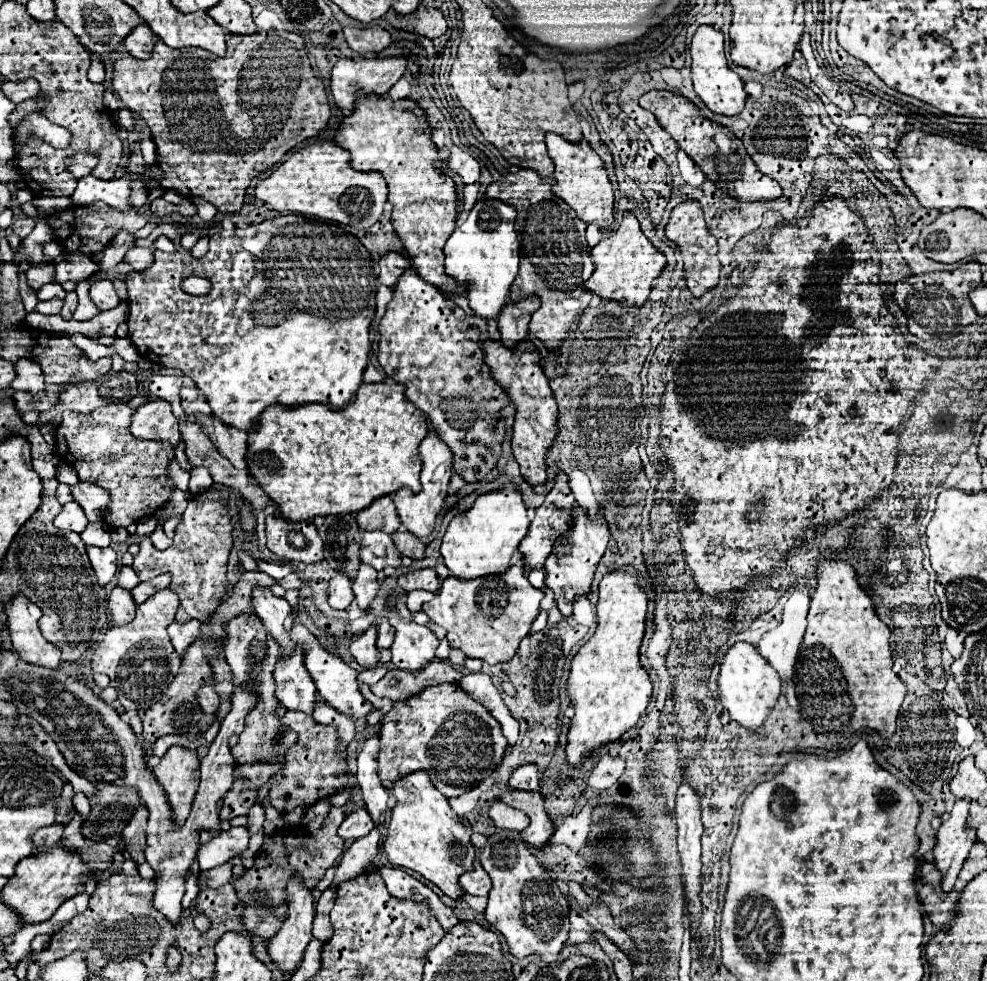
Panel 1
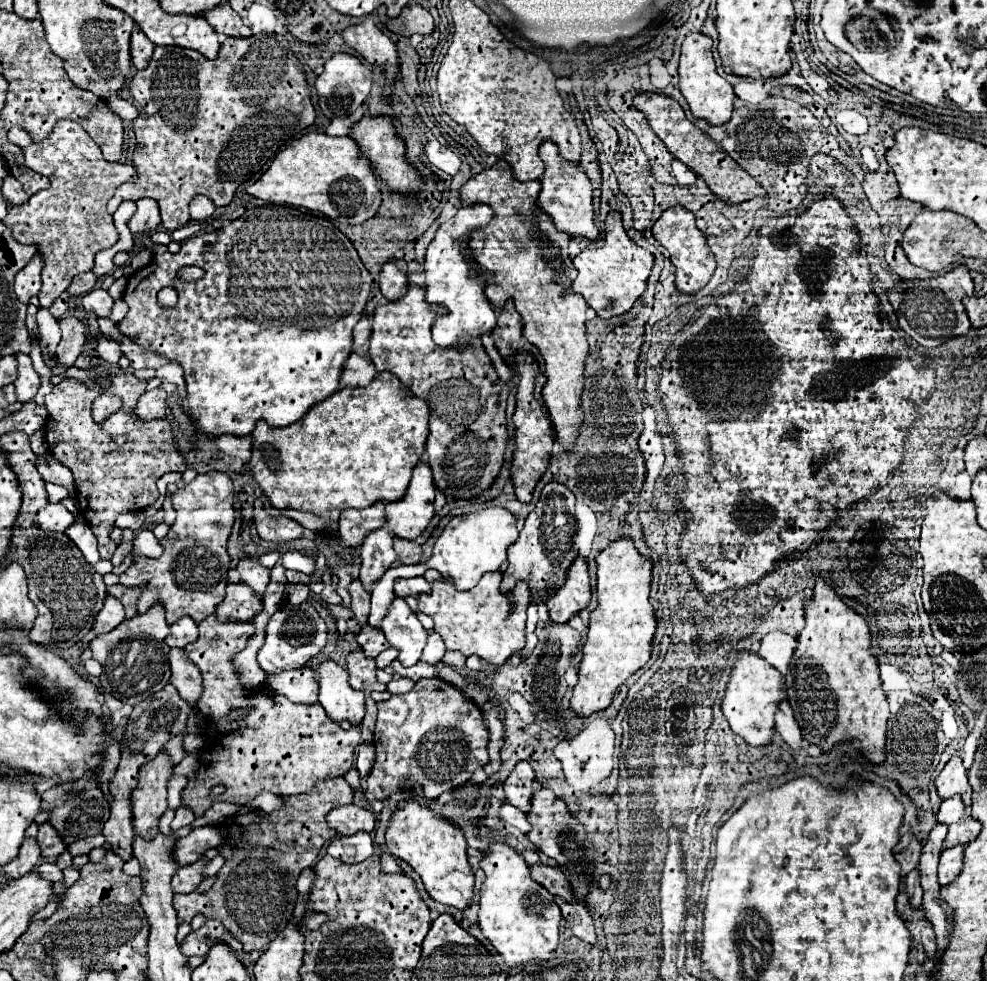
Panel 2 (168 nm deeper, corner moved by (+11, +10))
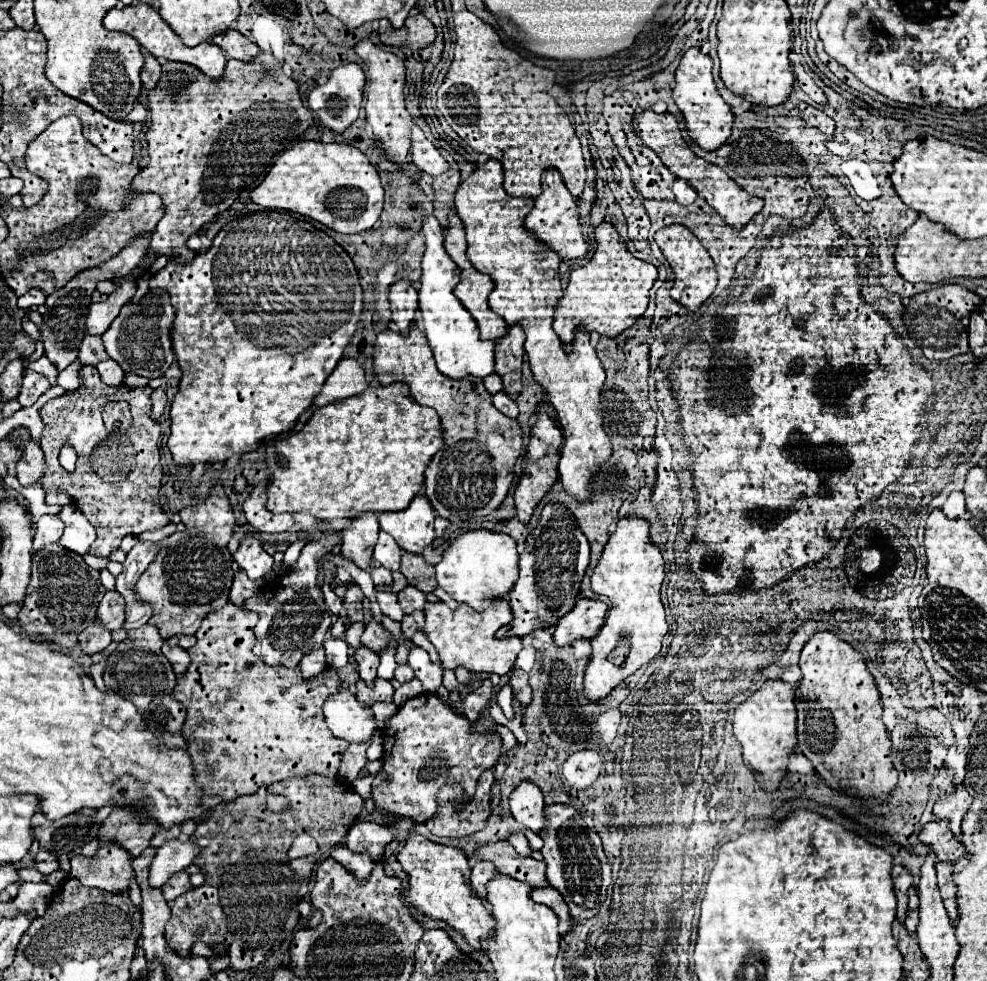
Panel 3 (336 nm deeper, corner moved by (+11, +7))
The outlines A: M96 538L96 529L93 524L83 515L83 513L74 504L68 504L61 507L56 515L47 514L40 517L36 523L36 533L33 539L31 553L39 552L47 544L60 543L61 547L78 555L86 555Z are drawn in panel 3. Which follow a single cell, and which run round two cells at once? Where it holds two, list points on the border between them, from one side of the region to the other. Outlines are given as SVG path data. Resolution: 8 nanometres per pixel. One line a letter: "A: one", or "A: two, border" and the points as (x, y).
A: two, border (56, 514), (64, 525), (62, 533), (57, 539), (58, 541)

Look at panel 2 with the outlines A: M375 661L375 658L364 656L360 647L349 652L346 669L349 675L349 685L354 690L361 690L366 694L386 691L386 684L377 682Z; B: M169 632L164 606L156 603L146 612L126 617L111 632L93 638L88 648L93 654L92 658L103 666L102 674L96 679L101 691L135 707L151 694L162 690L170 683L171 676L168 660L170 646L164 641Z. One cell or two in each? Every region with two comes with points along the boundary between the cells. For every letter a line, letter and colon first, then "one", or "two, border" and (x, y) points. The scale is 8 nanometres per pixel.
A: one
B: one

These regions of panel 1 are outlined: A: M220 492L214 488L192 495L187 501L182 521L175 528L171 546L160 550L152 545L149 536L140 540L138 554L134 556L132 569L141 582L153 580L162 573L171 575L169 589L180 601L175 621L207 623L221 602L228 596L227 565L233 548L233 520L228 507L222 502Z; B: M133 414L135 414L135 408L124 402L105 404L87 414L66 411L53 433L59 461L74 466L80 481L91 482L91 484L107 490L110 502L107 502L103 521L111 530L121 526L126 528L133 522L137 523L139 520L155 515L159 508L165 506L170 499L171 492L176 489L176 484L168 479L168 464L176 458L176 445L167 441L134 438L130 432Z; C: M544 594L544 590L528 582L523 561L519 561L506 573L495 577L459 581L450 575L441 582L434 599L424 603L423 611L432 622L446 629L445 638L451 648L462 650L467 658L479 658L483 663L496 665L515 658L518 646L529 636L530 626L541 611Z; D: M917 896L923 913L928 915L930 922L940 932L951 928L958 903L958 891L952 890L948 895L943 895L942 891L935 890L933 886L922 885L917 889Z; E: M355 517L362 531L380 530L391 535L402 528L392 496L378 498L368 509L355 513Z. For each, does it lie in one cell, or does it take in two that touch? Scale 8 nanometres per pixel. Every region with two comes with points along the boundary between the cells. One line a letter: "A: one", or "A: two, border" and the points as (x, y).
A: one
B: one
C: one
D: one
E: one

